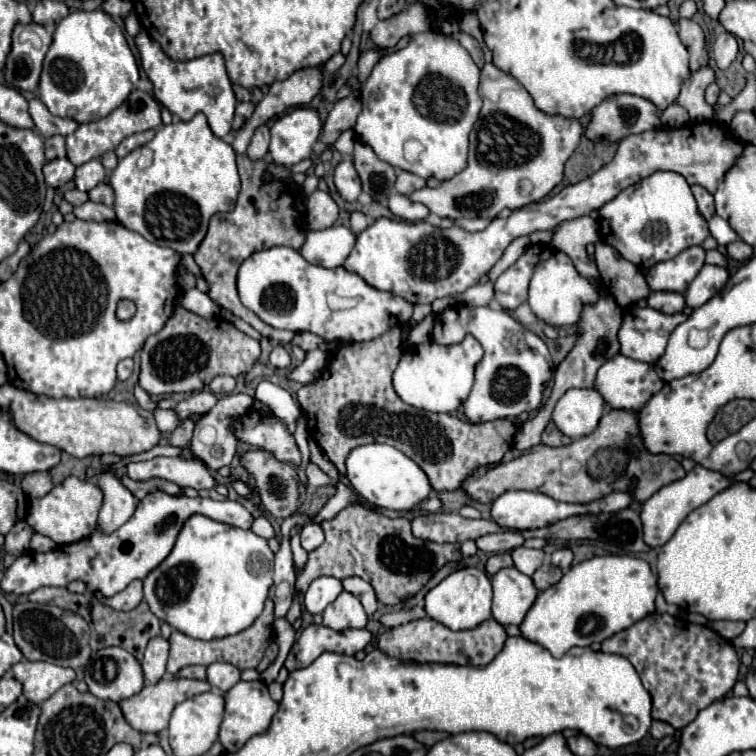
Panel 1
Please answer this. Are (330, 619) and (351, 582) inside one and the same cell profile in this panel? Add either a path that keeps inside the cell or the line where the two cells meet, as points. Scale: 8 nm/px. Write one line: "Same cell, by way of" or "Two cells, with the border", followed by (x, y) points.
Two cells, with the border (343, 590), (358, 597), (364, 606), (367, 616), (371, 618)

